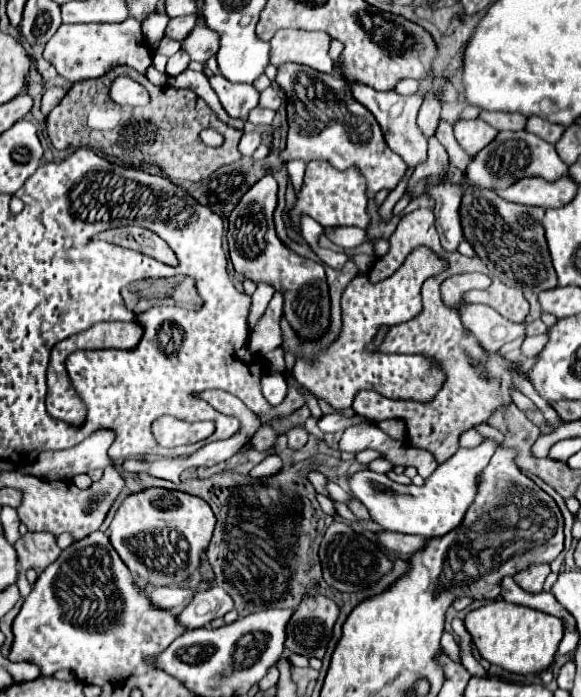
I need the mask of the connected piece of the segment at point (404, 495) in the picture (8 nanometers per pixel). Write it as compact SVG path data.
M484 438L476 448L460 448L444 464L438 464L438 468L430 474L424 486L414 486L414 484L404 486L392 482L386 474L372 472L368 468L348 476L348 486L352 496L366 506L370 518L384 530L418 534L424 538L444 536L462 522L464 512L468 510L468 506L474 502L476 496L476 478L488 466L498 446L500 444L494 438Z

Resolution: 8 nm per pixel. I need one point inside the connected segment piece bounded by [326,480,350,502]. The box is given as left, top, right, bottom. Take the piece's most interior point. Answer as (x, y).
(335, 492)

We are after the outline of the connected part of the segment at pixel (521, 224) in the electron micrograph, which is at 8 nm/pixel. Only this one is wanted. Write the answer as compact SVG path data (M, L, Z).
M474 190L462 196L460 220L464 240L470 242L470 246L476 250L476 256L504 284L532 290L534 294L558 286L558 278L544 240L542 216L544 208L502 200L494 190Z

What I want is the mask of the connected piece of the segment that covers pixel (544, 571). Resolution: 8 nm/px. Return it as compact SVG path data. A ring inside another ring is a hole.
M536 564L532 568L526 568L522 572L518 572L518 576L514 576L516 584L526 590L526 592L542 592L544 590L544 580L550 574L550 566L548 564Z

